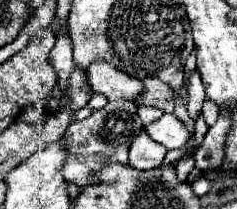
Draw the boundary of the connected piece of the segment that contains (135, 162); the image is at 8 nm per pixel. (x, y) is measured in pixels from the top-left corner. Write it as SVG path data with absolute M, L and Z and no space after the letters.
M142 130L130 146L130 166L136 170L152 170L162 164L166 156L166 148L162 144L150 140L150 136Z

